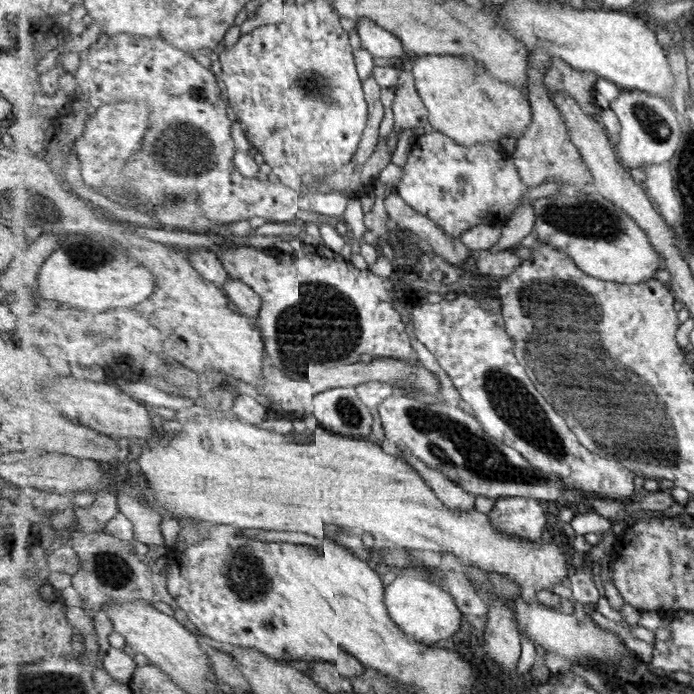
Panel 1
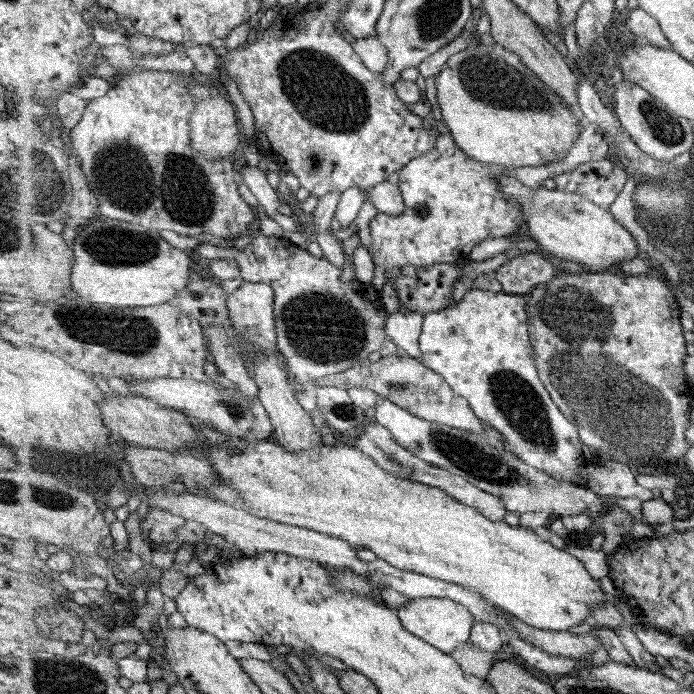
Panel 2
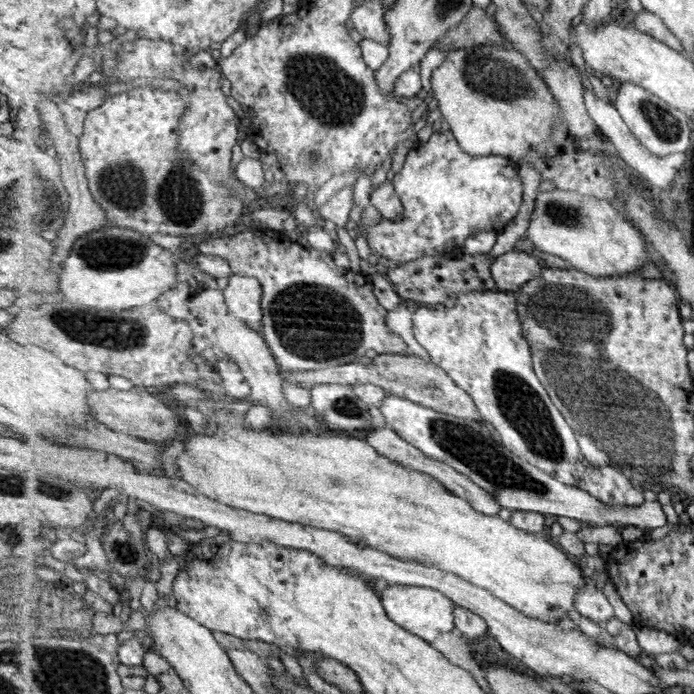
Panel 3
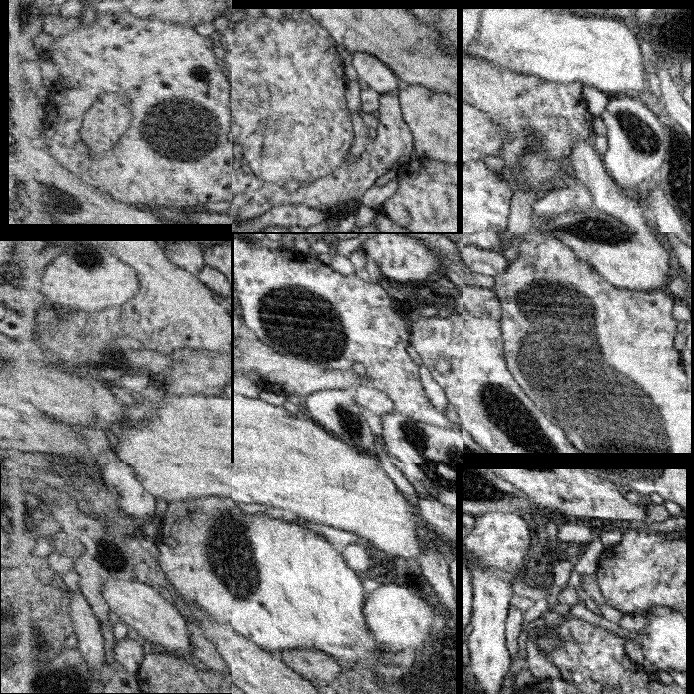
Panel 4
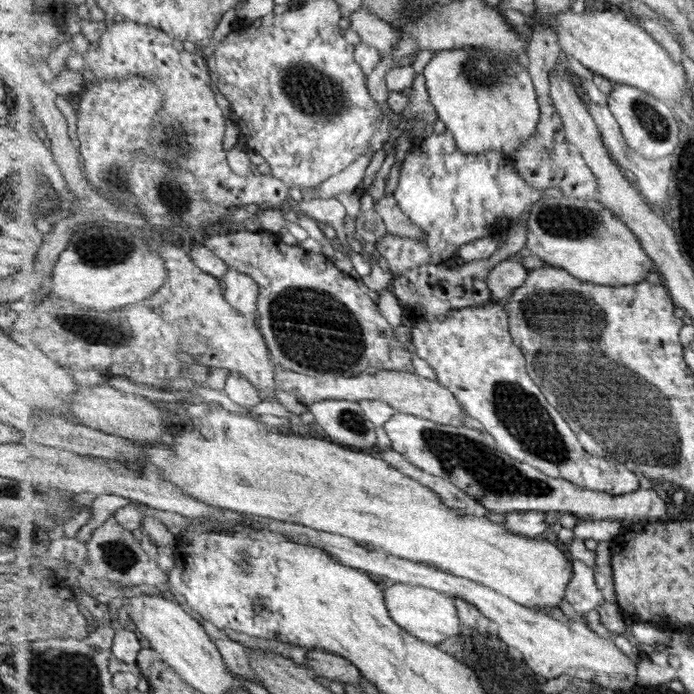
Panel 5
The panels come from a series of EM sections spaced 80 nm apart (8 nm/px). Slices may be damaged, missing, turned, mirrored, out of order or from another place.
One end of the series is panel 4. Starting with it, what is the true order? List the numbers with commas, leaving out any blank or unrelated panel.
4, 1, 5, 3, 2

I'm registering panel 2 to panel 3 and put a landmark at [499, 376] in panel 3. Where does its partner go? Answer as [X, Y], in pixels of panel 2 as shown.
[494, 378]

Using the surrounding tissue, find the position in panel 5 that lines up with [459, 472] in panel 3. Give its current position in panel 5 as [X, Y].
[461, 481]

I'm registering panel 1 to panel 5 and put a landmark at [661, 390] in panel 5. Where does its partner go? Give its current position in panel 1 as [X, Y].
[659, 387]

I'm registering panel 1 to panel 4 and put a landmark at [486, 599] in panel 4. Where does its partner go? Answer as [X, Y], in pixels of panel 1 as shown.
[497, 588]

